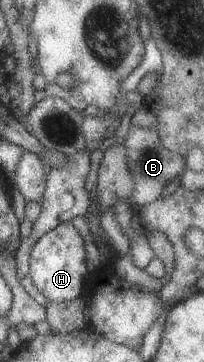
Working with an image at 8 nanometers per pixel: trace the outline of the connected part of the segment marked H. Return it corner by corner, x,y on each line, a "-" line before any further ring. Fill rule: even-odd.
63,221
55,225
39,237
31,247
28,275
31,283
49,301
70,301
79,297
88,272
85,267
85,242
71,221

